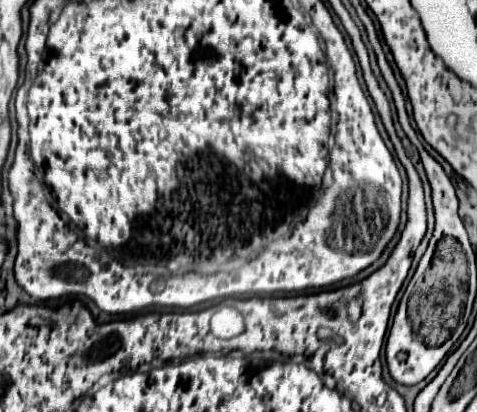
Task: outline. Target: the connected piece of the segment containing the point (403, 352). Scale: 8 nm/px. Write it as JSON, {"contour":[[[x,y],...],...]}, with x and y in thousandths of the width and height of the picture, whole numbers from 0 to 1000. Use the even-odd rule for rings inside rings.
{"contour":[[[899,595],[836,735],[824,789],[816,803],[816,823],[811,823],[811,886],[816,886],[816,905],[820,905],[820,915],[824,915],[832,930],[841,930],[841,934],[874,934],[878,925],[887,925],[887,920],[891,920],[891,915],[895,915],[895,910],[899,910],[899,905],[904,905],[904,900],[929,876],[929,867],[941,857],[941,847],[945,847],[950,833],[958,828],[958,818],[954,818],[954,823],[941,818],[941,823],[929,823],[925,837],[904,842],[904,837],[891,837],[874,813],[866,818],[866,794],[862,794],[862,779],[855,774],[853,735],[860,721],[860,709],[872,684],[872,675],[885,667],[885,663],[891,663],[891,653],[899,648],[899,633],[904,633],[904,629],[899,629],[899,624],[891,629],[895,614],[899,614]]]}

